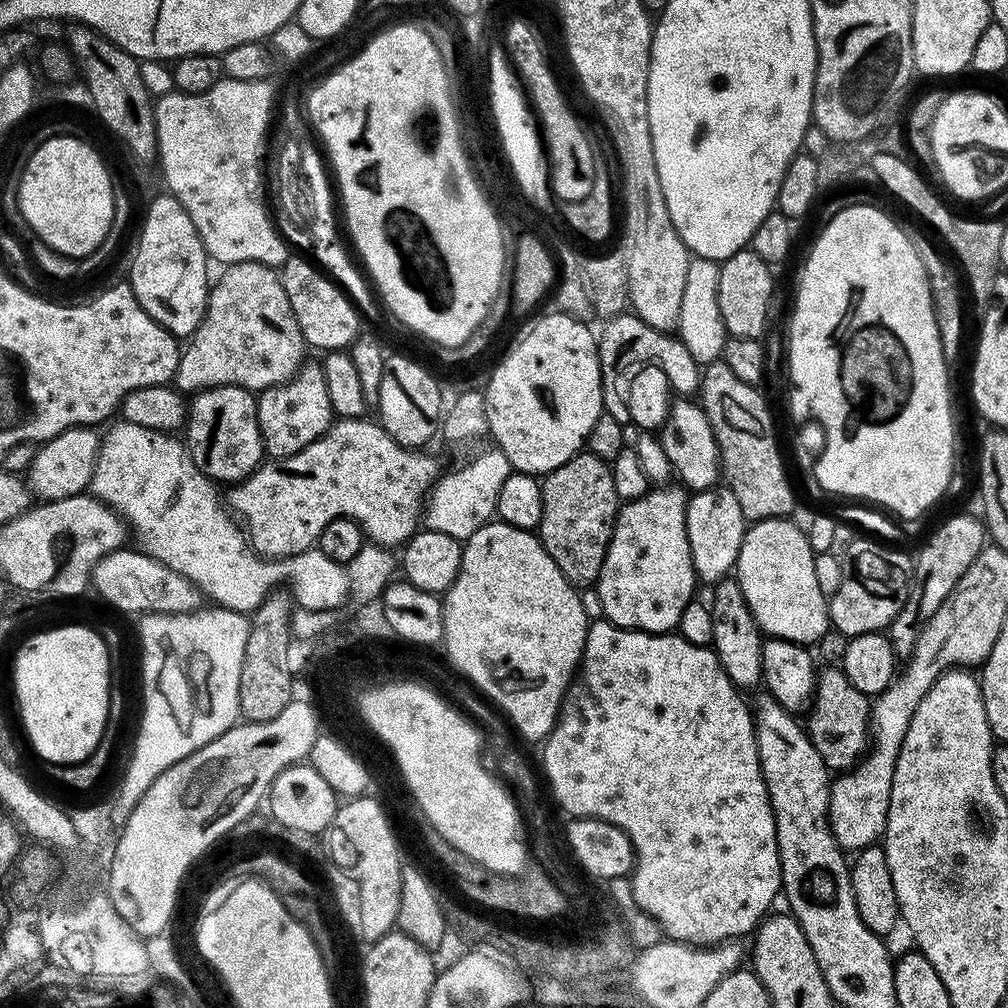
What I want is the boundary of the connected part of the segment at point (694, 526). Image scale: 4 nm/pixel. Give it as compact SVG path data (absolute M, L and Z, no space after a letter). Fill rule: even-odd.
M728 487L707 488L704 492L692 492L689 495L686 538L690 542L696 578L701 585L715 586L735 569L745 531L746 521L742 514L742 506L738 506L738 498L734 498Z

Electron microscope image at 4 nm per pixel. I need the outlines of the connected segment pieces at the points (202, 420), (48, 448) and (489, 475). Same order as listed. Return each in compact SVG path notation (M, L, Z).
M238 386L205 388L191 397L182 436L185 436L183 439L193 462L209 480L221 485L224 483L224 486L238 484L259 468L265 459L256 413L257 403L253 393Z
M92 426L71 428L37 447L36 456L26 473L26 483L37 501L65 500L89 491L96 458L100 453L101 437Z
M499 450L491 451L478 453L472 464L464 464L437 479L422 509L424 528L450 534L454 539L464 542L496 516L498 490L502 490L502 482L506 482L514 469L508 464L506 454Z

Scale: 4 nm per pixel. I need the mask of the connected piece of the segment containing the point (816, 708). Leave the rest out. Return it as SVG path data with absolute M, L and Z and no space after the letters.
M839 667L828 668L819 673L816 677L816 691L814 693L814 703L807 713L806 731L814 742L814 750L822 754L822 762L829 770L847 770L863 757L870 744L870 700L869 697L862 695L853 686L846 674Z

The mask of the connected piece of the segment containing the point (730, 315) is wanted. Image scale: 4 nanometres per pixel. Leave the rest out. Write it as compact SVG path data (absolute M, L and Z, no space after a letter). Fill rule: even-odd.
M741 250L720 264L718 278L718 310L722 314L725 333L738 339L760 340L768 324L768 307L772 304L773 269L758 254Z

